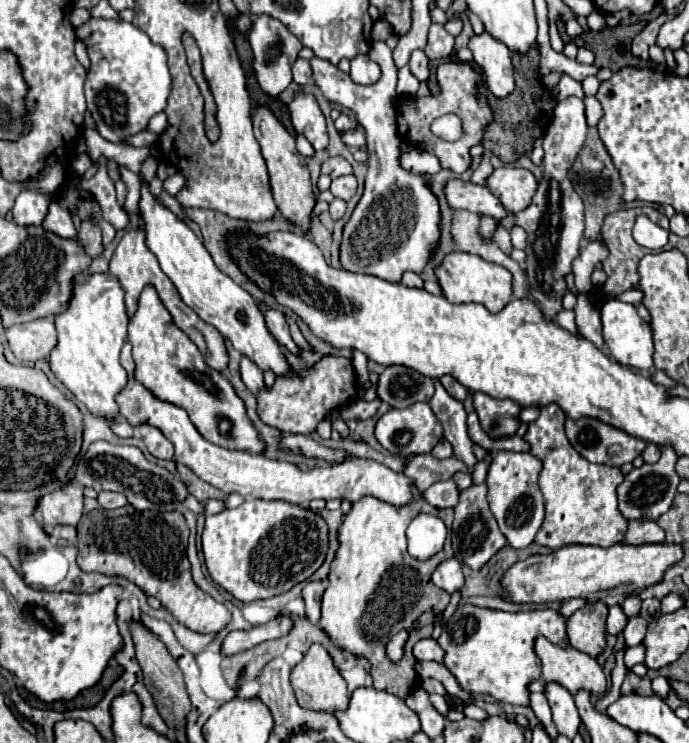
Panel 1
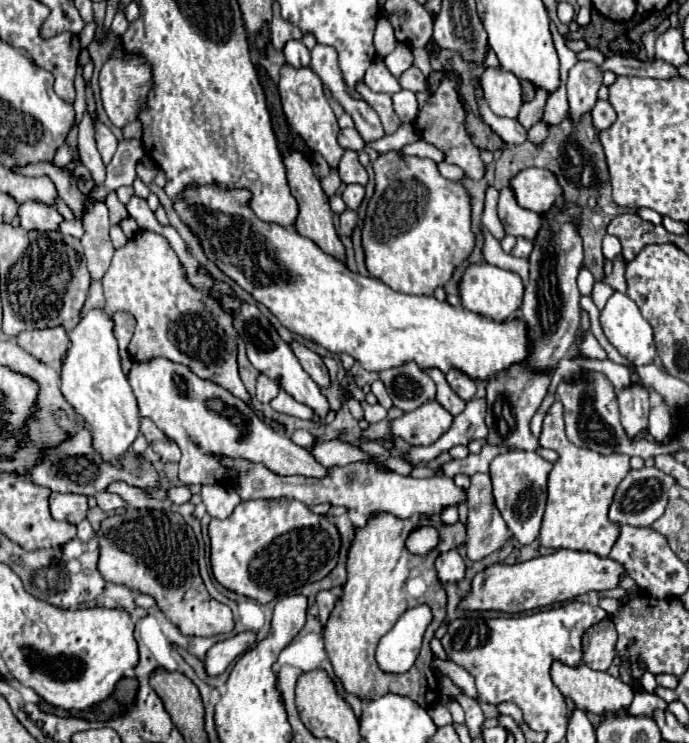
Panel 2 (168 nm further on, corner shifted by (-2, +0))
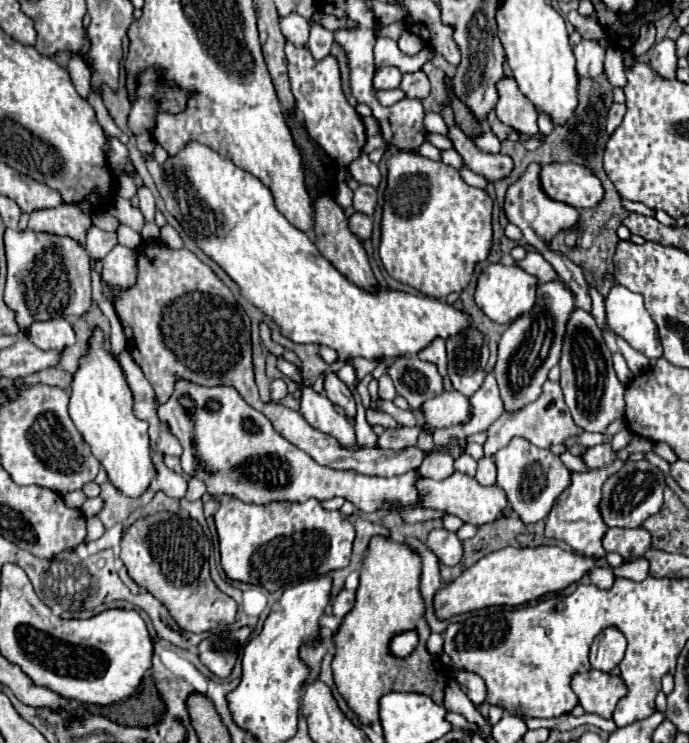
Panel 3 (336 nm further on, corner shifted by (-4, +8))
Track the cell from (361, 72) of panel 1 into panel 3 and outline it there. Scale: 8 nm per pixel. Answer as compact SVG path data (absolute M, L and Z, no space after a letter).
M379 66L375 70L373 76L373 86L377 90L389 90L389 88L397 88L401 82L401 72L395 66Z

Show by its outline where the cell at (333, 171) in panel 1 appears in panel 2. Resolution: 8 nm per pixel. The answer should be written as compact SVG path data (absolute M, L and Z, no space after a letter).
M345 150L337 170L339 170L341 180L345 184L361 184L361 186L365 186L369 182L369 176L367 176L365 168L361 166L361 162L357 158L357 152L353 152L353 150Z

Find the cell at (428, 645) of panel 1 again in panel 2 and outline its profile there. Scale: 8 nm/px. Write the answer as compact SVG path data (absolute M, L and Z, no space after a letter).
M437 656L433 658L433 668L435 668L437 672L441 672L443 676L447 676L463 694L467 694L467 696L471 696L471 698L477 698L477 688L475 688L473 676L471 676L465 668L457 666L457 664L451 662L451 660L439 660Z

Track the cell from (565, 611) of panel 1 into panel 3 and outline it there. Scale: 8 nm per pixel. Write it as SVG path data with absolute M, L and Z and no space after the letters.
M635 560L629 564L623 564L621 568L615 570L617 578L627 578L633 582L643 582L649 574L647 574L647 560Z

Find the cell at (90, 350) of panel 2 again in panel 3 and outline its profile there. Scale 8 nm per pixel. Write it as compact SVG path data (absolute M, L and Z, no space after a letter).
M97 326L87 340L87 352L79 358L79 368L71 382L71 404L69 414L81 432L83 440L91 446L93 456L107 470L109 480L125 496L141 496L155 476L151 464L147 422L133 414L133 392L123 376L119 362L105 348L107 336Z

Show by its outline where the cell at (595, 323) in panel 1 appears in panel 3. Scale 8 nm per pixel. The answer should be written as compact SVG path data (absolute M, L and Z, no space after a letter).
M647 460L641 462L625 462L619 472L607 478L603 484L603 500L599 504L601 516L609 528L637 528L649 516L657 514L663 506L663 488L665 488L665 474L649 464Z

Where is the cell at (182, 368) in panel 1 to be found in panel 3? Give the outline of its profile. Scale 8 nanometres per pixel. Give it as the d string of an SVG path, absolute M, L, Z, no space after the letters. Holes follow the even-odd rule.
M177 378L171 398L157 406L157 414L183 446L183 472L203 480L209 494L227 494L255 504L265 504L271 500L329 500L333 496L343 496L363 512L391 508L393 502L399 502L403 506L399 508L399 514L409 524L443 516L443 512L429 508L409 508L417 502L417 492L413 486L417 474L413 470L393 478L379 478L357 474L355 470L335 470L321 466L309 454L295 448L289 440L275 432L271 422L259 410L249 406L233 386L205 388ZM185 396L191 400L191 408L183 404Z

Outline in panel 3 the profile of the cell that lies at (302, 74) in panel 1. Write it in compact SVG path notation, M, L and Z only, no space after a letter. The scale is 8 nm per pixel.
M291 14L287 18L281 18L281 32L287 42L295 44L297 48L303 48L309 40L309 22L299 14Z

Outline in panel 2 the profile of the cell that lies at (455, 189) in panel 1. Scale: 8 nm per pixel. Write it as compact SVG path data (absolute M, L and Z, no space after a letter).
M503 188L499 194L499 218L507 234L517 238L521 236L531 242L537 238L537 228L541 228L541 214L521 208L511 188Z

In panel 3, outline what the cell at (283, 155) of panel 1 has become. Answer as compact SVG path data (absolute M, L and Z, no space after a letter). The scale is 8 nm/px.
M321 194L321 196L315 200L313 208L315 208L315 212L313 212L313 220L315 220L313 232L315 232L315 244L317 244L319 252L321 252L343 276L347 276L353 284L373 290L373 286L375 286L377 282L375 282L375 278L373 278L373 272L371 272L367 254L365 254L365 250L363 250L359 238L349 232L349 228L347 228L347 218L345 218L341 206L337 206L337 204L333 202L333 198Z

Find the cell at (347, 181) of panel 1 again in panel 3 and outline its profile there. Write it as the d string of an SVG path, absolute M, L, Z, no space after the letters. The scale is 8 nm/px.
M361 184L355 194L353 194L353 208L357 212L363 212L367 216L373 214L373 208L377 204L377 192L373 186L367 186L367 184Z

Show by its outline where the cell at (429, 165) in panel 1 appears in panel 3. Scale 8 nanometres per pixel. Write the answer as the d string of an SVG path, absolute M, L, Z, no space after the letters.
M467 166L459 168L459 174L461 174L461 178L463 178L467 184L471 184L471 186L475 186L475 188L485 188L485 186L487 186L487 180L485 180L483 176L471 172Z

